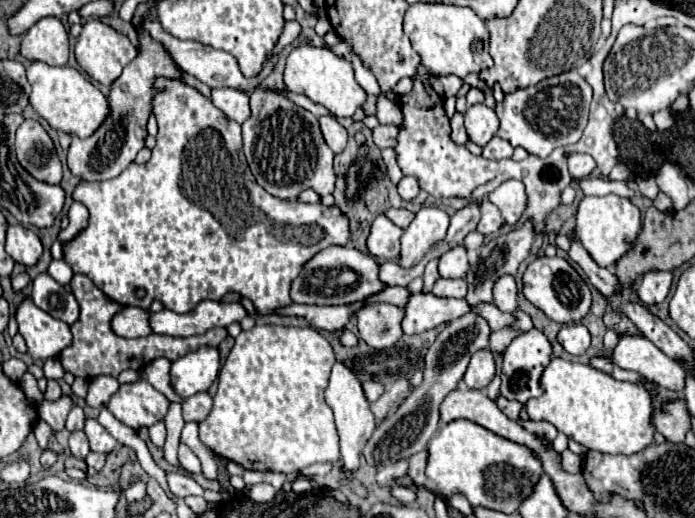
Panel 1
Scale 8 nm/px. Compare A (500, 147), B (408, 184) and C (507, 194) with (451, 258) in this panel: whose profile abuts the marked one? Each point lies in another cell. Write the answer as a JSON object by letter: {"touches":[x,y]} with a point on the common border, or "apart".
{"A":"apart","B":"apart","C":"apart"}

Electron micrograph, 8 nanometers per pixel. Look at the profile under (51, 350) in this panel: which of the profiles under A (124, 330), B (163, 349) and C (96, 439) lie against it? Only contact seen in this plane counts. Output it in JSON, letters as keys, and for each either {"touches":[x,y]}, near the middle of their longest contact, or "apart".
{"A":"apart","B":{"touches":[71,342]},"C":"apart"}

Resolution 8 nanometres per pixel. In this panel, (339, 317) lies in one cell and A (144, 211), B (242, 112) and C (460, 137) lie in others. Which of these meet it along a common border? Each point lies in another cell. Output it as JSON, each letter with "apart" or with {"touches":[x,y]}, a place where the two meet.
{"A":{"touches":[284,306]},"B":"apart","C":"apart"}

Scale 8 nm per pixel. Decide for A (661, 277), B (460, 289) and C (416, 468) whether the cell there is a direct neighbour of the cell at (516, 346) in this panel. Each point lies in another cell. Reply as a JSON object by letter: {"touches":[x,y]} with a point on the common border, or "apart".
{"A":"apart","B":"apart","C":"apart"}

